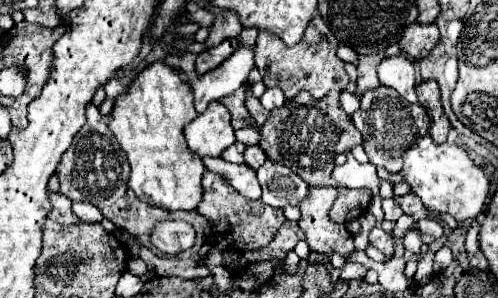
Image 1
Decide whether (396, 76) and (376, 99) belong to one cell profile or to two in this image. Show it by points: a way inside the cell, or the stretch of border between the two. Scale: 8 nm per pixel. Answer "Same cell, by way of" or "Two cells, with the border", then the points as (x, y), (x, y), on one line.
Two cells, with the border (381, 85), (393, 88), (410, 104), (418, 103)

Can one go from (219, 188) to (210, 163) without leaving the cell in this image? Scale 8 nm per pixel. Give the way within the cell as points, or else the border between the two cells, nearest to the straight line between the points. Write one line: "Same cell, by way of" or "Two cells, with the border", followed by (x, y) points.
Two cells, with the border (205, 170), (219, 174), (242, 194), (244, 198), (248, 198), (248, 200), (261, 199)

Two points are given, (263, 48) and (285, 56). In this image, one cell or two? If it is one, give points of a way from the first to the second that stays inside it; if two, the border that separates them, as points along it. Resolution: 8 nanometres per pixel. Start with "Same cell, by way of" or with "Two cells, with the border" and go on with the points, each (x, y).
Same cell, by way of (273, 53)

